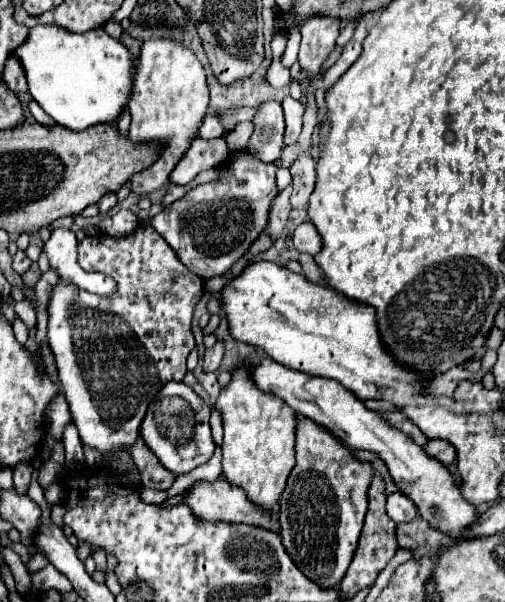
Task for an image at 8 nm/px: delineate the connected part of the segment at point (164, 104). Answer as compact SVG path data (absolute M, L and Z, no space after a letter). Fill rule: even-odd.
M151 39L141 47L137 59L137 73L131 87L131 101L127 109L131 113L129 137L133 141L159 141L163 145L161 157L141 173L131 177L131 189L139 195L149 195L169 183L169 173L175 163L189 149L191 141L197 137L197 129L207 113L209 89L205 81L205 71L195 53L181 41Z

